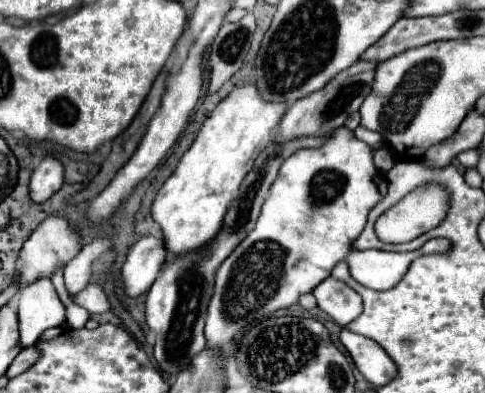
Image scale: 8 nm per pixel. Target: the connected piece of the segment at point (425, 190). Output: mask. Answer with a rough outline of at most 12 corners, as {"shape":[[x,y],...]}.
{"shape":[[421,185],[377,219],[381,241],[407,243],[437,227],[449,193]]}

